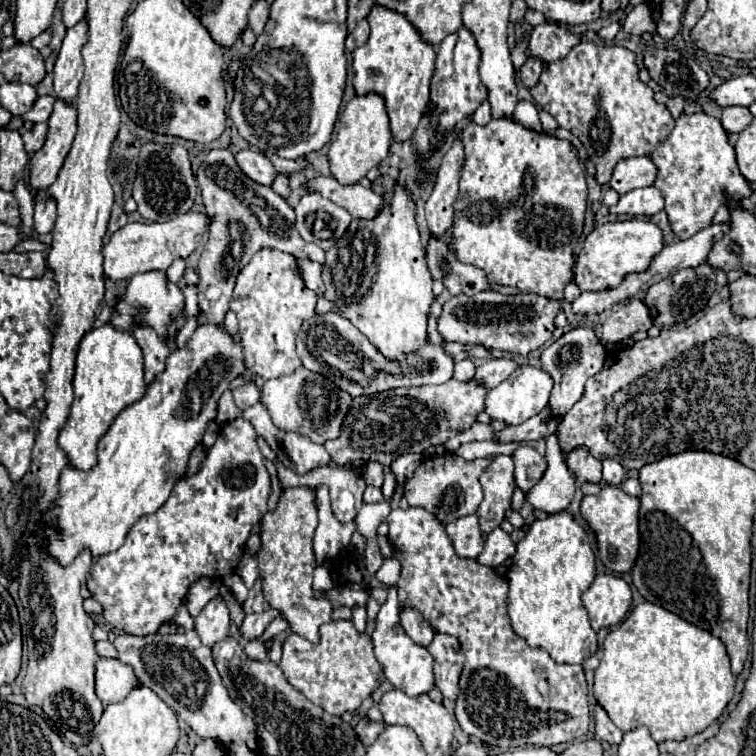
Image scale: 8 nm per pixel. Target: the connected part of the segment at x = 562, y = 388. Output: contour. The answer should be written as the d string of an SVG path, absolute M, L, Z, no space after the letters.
M592 328L568 330L554 344L550 344L540 356L542 368L546 372L550 372L552 380L554 380L554 390L550 396L550 408L554 408L554 412L562 412L562 416L564 416L572 408L572 404L582 398L586 380L602 370L604 358L606 358L606 350L600 344L600 340L596 338Z

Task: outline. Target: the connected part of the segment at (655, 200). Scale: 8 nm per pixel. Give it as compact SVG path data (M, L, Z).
M654 186L630 190L628 194L620 196L620 202L616 206L609 207L612 214L630 214L630 216L654 216L660 210L664 210L664 196Z

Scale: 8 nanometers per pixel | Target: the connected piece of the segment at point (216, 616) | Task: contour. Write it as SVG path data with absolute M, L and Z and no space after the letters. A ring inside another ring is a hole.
M210 600L204 610L194 618L194 622L194 630L198 632L202 644L214 646L228 636L230 614L222 600Z

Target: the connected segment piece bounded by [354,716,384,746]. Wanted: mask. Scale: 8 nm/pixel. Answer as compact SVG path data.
M368 716L366 718L362 718L358 724L356 724L356 734L360 736L360 740L362 740L362 744L364 746L370 746L378 736L380 736L380 732L384 730L384 722L372 722Z

